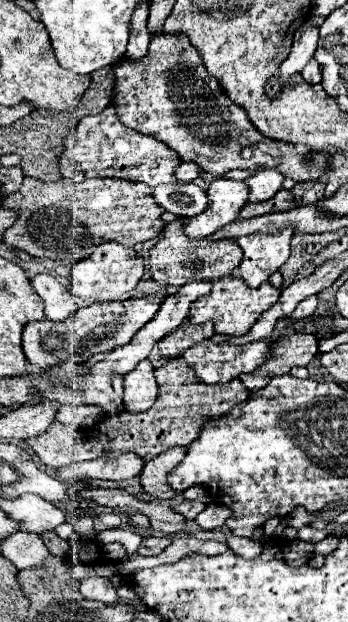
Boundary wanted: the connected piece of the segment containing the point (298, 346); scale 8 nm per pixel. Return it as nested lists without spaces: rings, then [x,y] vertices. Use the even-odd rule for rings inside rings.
[[[296,332],[292,336],[282,336],[280,340],[274,342],[272,356],[266,360],[266,364],[262,364],[252,374],[240,376],[240,380],[248,388],[258,390],[264,384],[268,384],[268,380],[272,376],[286,374],[294,364],[296,366],[308,366],[308,362],[314,360],[316,354],[318,354],[316,336],[306,334],[306,332]]]

